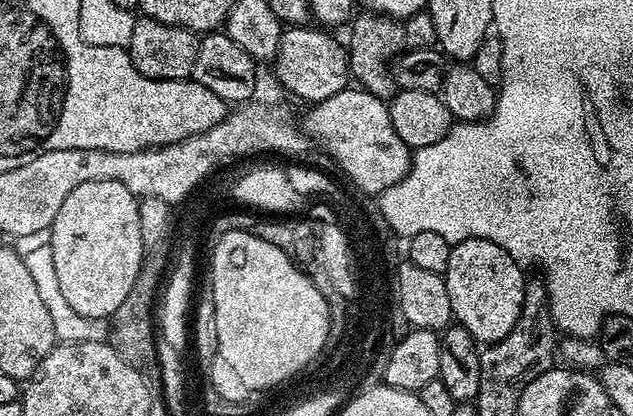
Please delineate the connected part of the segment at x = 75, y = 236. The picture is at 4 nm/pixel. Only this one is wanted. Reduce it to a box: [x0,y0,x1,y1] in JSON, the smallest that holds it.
[50,182,146,321]

